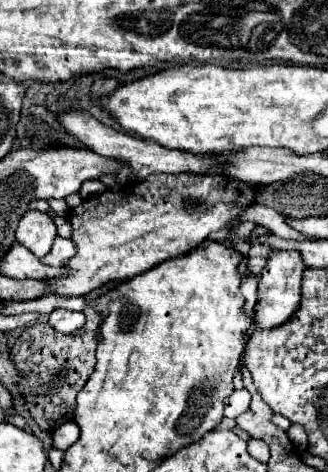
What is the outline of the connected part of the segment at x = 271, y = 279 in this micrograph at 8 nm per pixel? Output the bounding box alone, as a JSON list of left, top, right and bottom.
[254,252,302,330]

